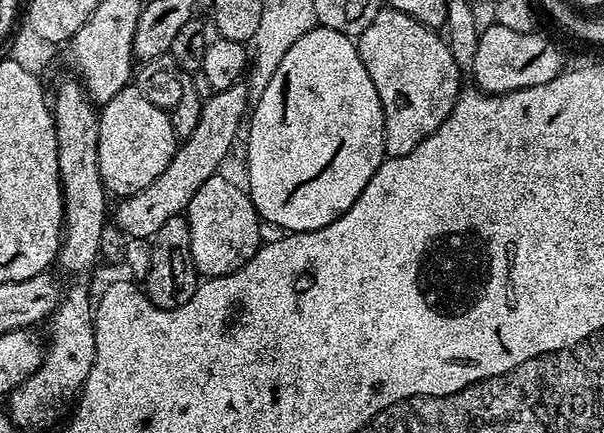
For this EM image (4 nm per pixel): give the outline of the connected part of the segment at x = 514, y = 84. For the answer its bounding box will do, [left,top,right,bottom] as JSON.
[472,22,564,94]

